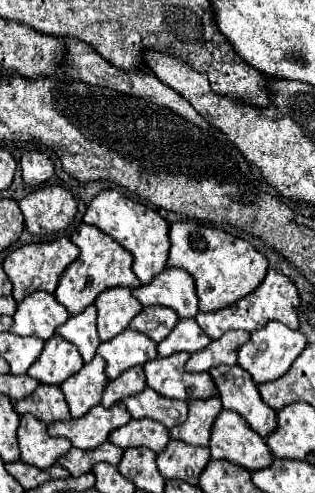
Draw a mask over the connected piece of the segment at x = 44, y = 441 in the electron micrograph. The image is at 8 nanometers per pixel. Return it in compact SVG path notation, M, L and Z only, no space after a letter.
M31 414L21 416L17 428L17 444L21 460L35 468L51 468L57 458L69 452L71 442L65 438L53 438L47 434L47 426Z

